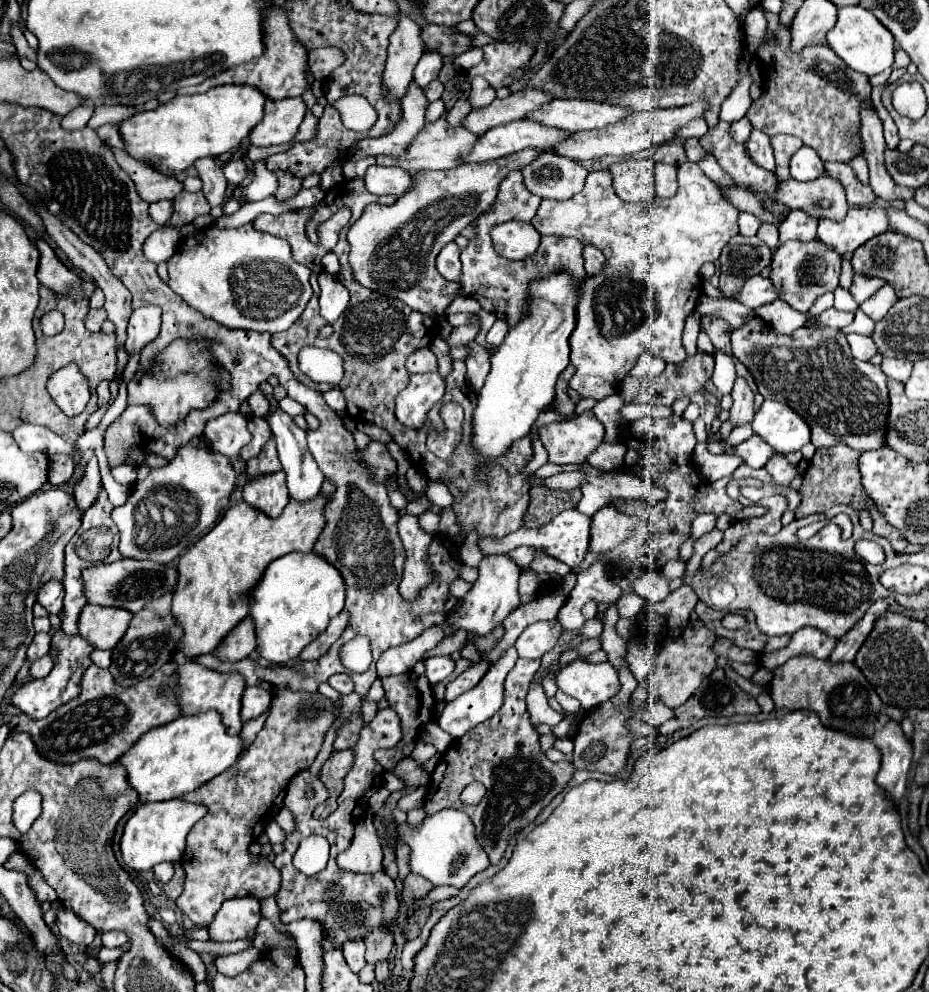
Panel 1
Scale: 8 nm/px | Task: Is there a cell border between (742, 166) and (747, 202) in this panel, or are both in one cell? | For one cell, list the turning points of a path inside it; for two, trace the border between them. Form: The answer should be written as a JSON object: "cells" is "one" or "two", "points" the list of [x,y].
{"cells":"two","points":[[735,187],[745,188],[754,193],[754,196],[764,207],[764,210],[773,214],[779,220],[779,223]]}

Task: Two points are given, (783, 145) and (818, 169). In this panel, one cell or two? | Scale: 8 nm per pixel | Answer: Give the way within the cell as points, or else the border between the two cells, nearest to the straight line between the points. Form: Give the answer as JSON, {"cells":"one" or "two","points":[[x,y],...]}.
{"cells":"two","points":[[792,179],[792,175],[790,174],[790,160],[791,157],[803,145]]}

